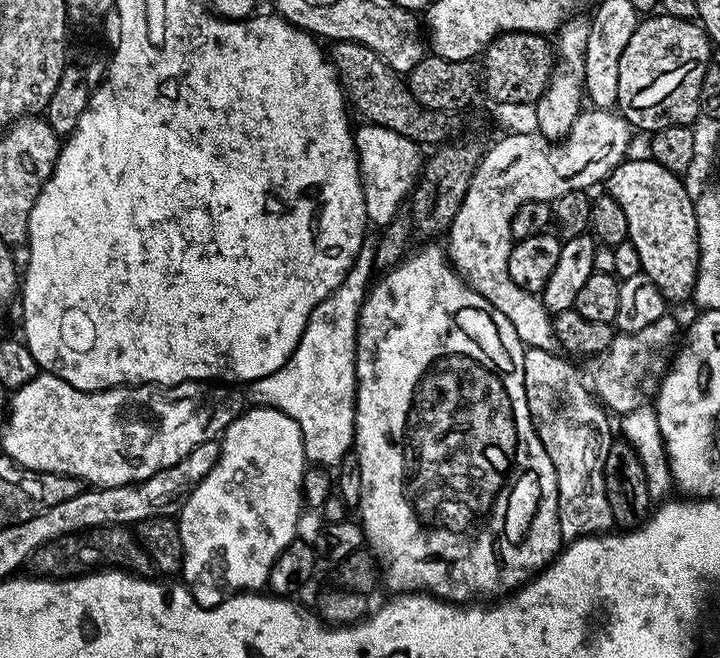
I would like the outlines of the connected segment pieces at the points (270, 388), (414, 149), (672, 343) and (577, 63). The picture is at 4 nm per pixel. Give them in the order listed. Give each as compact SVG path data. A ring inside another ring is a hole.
M365 235L358 258L346 278L310 314L306 330L290 358L274 374L247 385L246 400L257 408L273 408L298 422L305 461L316 466L339 466L353 451L356 439L356 331L358 318L374 280L377 237Z
M361 123L355 129L356 155L360 157L360 181L364 183L366 214L373 225L389 224L394 214L409 199L422 171L421 145L415 144L394 130L386 130L377 124Z
M665 314L658 318L658 322L650 322L650 326L640 332L613 335L608 351L595 357L596 369L592 372L592 380L590 379L601 405L617 414L645 407L660 391L660 384L668 373L677 344L676 320L672 314Z
M572 18L568 20L554 40L555 60L552 65L552 77L548 80L548 85L544 87L544 93L534 105L536 111L536 124L541 136L546 139L559 142L570 134L574 122L578 119L582 111L580 99L585 99L584 67L586 66L587 44L590 38L589 21L587 19L578 20Z

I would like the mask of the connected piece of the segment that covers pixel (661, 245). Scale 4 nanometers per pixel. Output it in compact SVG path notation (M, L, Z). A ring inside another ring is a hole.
M650 158L644 160L625 159L623 164L608 175L606 181L607 195L613 196L626 210L626 222L628 223L628 239L638 250L638 258L642 258L642 271L650 277L662 290L665 301L693 299L696 291L696 279L698 278L698 266L700 265L700 243L698 242L698 222L696 221L696 205L694 196L684 189L684 184L677 173L658 166Z

